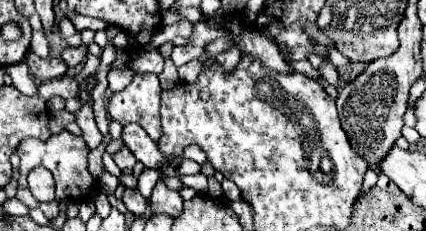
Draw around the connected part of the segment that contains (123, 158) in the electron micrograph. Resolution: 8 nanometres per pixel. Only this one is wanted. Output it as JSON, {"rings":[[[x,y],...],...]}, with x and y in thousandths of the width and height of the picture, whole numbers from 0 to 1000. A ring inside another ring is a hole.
{"rings":[[[286,636],[286,645],[268,671],[268,697],[272,697],[272,714],[286,732],[291,758],[305,758],[305,749],[310,749],[310,723],[319,714],[319,680],[300,654],[300,636]]]}

